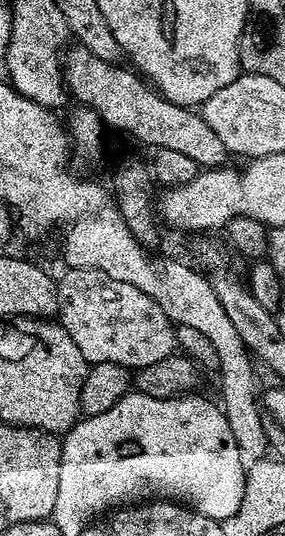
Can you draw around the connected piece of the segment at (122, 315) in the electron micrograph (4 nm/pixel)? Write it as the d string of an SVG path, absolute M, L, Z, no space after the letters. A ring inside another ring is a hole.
M69 269L67 273L58 282L58 321L89 364L109 362L139 368L166 360L177 349L176 326L146 292L97 270Z

